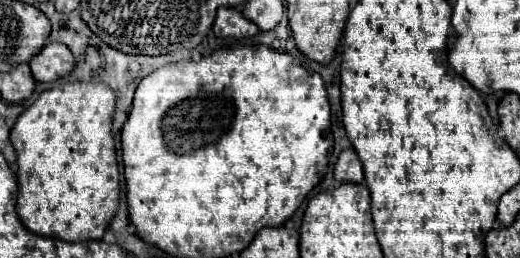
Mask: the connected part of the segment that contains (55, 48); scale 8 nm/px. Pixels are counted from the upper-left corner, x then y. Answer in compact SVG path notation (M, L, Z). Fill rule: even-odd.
M46 43L40 53L30 59L30 69L36 81L54 81L74 69L74 57L62 43Z

